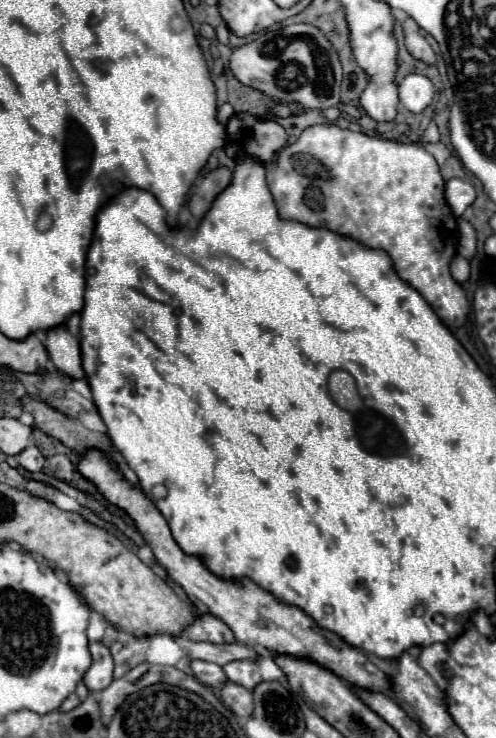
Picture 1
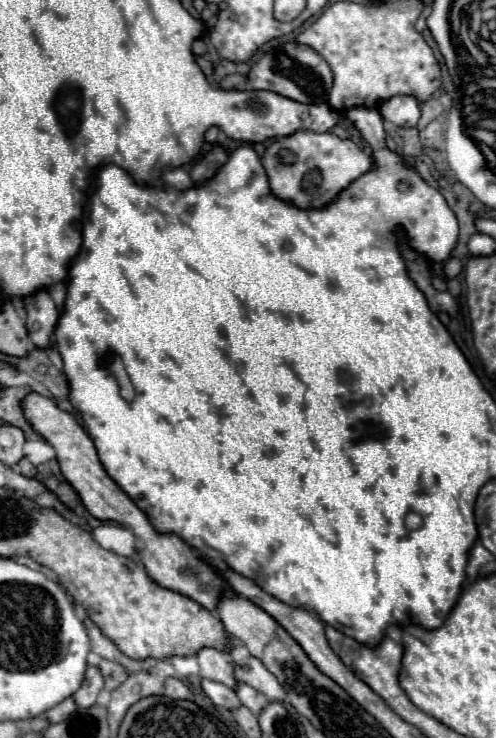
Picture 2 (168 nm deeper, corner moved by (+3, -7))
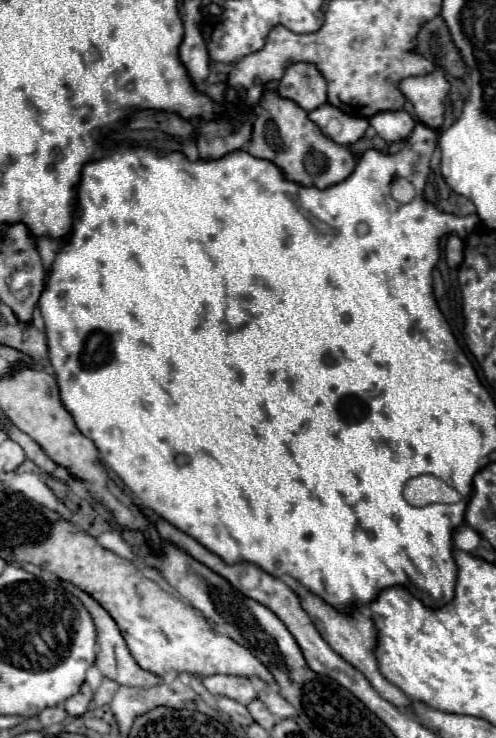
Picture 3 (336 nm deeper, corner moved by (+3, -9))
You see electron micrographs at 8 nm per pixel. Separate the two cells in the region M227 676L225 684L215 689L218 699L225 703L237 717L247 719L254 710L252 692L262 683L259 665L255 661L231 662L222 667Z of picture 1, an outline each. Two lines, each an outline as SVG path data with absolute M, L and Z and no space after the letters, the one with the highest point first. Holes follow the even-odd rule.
M255 661L231 662L222 667L222 671L227 676L228 681L241 685L253 692L256 685L262 683L259 675L259 665Z
M227 680L220 688L215 689L215 692L218 699L225 703L237 717L241 719L251 717L254 710L254 696L251 691Z

